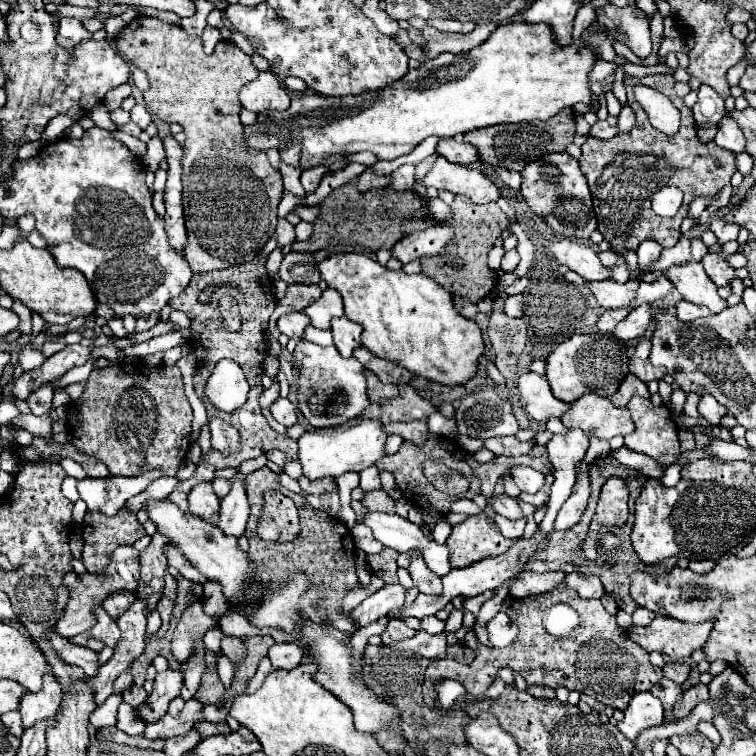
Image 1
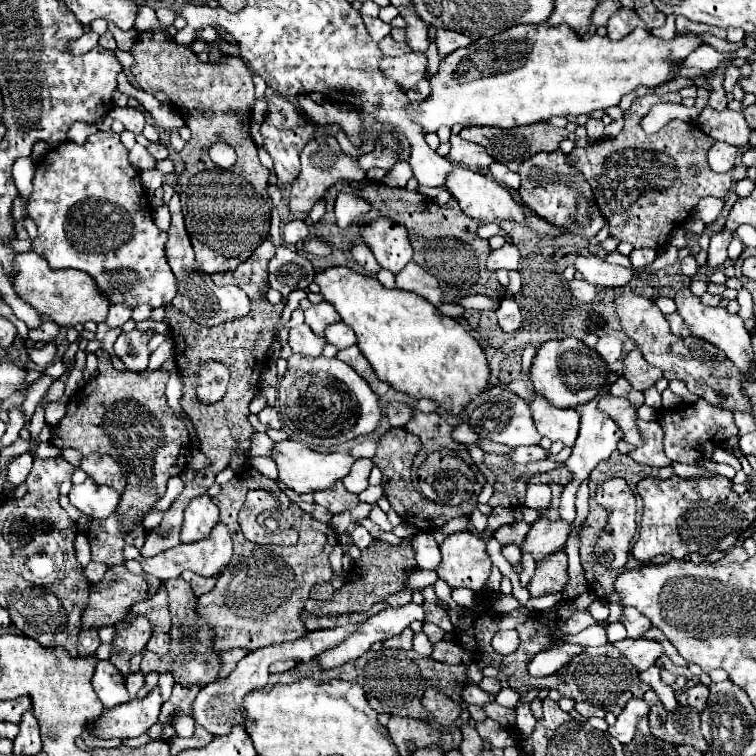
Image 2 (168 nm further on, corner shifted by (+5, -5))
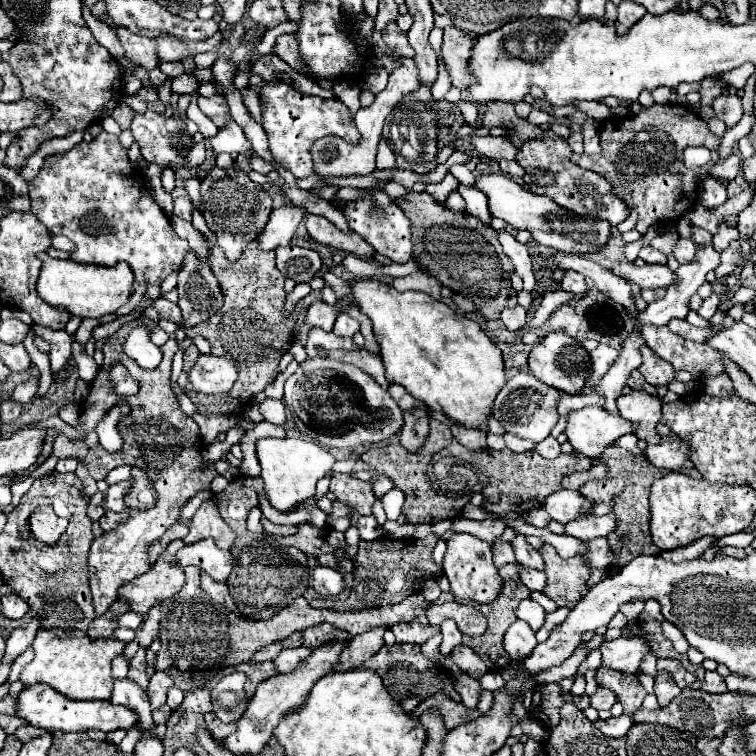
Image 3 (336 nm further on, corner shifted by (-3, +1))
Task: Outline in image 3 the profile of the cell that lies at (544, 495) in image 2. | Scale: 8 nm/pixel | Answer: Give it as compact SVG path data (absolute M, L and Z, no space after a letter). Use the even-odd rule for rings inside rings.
M560 490L546 498L544 508L552 516L552 520L568 524L568 520L576 520L576 516L588 516L592 510L592 502L580 492Z

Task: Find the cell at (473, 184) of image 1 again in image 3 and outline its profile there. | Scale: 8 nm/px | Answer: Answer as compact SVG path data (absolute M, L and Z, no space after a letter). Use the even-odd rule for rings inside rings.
M506 174L482 176L476 182L476 188L488 196L492 216L502 218L506 224L510 224L516 230L528 230L538 244L544 244L544 246L550 246L550 248L562 250L562 252L582 254L582 256L594 254L602 246L608 244L610 228L612 228L608 222L592 220L588 216L576 216L574 212L560 208L548 196L538 196L538 194L532 194L532 192L520 188L520 184L516 184Z

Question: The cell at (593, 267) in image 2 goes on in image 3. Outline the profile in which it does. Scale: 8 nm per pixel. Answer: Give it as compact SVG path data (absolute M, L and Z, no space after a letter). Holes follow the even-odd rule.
M622 262L622 264L614 264L612 272L620 278L634 282L640 290L656 290L656 288L668 288L676 284L674 270L670 270L668 266L658 266L658 264L636 266L632 262Z

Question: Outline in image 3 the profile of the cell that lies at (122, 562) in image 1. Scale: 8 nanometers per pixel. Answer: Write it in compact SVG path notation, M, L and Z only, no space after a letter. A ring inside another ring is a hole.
M162 554L152 570L136 576L132 582L120 588L122 598L132 602L132 610L146 616L148 610L180 592L184 586L184 570L176 564L176 558L170 554Z

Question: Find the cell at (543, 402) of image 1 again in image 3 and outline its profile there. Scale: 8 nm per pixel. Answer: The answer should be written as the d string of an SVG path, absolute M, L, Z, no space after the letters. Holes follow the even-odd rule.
M586 406L568 414L568 428L564 432L576 452L594 458L620 436L634 434L636 424L630 424L622 416L612 416L598 406Z

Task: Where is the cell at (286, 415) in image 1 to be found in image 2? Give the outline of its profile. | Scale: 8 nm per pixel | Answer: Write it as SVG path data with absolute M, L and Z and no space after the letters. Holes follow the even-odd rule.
M266 406L266 408L258 414L258 418L260 418L260 422L262 422L262 424L266 424L266 426L270 426L270 428L276 428L276 430L280 430L280 428L282 428L280 416L278 416L276 408L272 408L272 406Z

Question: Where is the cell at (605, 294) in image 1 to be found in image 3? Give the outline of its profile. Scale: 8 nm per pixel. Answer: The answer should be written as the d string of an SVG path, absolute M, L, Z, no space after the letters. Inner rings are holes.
M574 270L564 272L564 278L562 278L560 286L562 286L564 292L584 292L588 288L584 276L578 274L578 272L574 272Z

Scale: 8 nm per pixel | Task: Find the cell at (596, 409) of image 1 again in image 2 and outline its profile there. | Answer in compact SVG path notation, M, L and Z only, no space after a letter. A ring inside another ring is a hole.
M608 394L598 402L598 406L600 406L600 412L606 412L620 426L620 430L624 432L622 440L626 440L632 446L642 444L638 428L636 428L636 408L628 400Z

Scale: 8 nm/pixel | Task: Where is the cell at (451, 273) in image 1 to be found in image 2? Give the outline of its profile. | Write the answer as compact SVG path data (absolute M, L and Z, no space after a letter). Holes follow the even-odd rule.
M350 180L336 182L336 186L332 186L332 190L328 190L328 194L326 194L328 208L326 208L324 218L314 224L314 236L320 238L322 242L326 242L332 248L338 248L342 252L350 252L356 244L364 244L364 238L360 234L360 224L354 224L348 230L340 230L336 226L334 200L340 190L358 194L370 202L372 208L368 212L368 218L360 222L362 226L370 224L370 220L376 220L382 216L382 218L400 222L408 230L408 238L414 248L414 262L420 264L432 276L436 276L440 288L444 290L444 302L458 302L460 298L470 296L470 294L484 294L484 296L492 296L492 298L500 298L504 294L504 286L498 282L496 274L486 270L486 258L492 248L490 248L488 240L484 240L476 234L480 222L462 214L462 210L454 202L446 204L446 206L438 206L436 202L430 202L430 200L420 202L420 192L410 192L406 188L390 188L390 186L378 184L374 180L370 180L366 188L354 188Z

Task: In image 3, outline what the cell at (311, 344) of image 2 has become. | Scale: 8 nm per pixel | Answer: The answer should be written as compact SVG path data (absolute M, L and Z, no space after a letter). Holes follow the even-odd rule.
M312 328L310 336L308 336L308 344L306 344L306 354L312 356L326 356L330 350L334 348L344 348L344 350L352 350L358 348L352 338L338 338L332 332L324 332L320 328Z

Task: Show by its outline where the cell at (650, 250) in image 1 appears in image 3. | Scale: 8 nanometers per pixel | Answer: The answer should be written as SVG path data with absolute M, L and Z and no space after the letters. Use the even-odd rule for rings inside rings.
M650 246L640 250L640 260L644 260L646 264L666 264L666 254L662 254L660 250L654 250Z

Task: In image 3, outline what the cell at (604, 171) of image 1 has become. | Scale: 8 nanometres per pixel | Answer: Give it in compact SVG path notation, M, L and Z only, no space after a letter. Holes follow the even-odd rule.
M652 104L648 108L642 108L638 114L634 116L612 116L608 120L602 122L600 126L600 146L602 146L602 152L598 154L572 154L572 162L578 164L580 168L588 168L600 176L604 176L614 192L628 202L628 206L636 206L638 208L638 214L640 214L640 220L636 224L636 230L646 234L646 230L652 226L652 224L662 224L662 222L668 222L668 220L678 220L690 206L694 206L696 202L696 196L698 196L698 180L696 176L698 174L708 174L710 172L710 166L718 160L718 144L720 144L720 138L714 136L708 128L708 124L698 118L698 114L694 114L690 108L684 108L680 104ZM688 146L704 146L712 152L712 160L702 166L702 168L696 168L696 170L690 170L684 166L684 150Z

